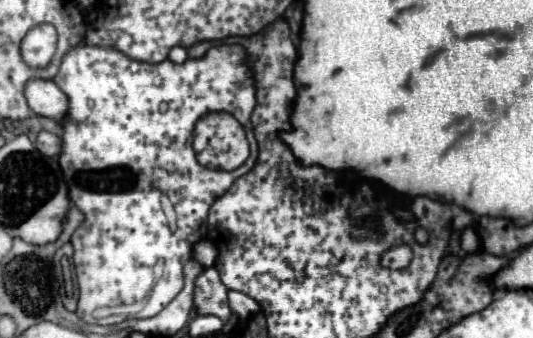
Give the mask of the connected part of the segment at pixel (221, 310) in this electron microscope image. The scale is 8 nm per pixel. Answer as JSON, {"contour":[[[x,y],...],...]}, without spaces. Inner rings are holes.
{"contour":[[[214,267],[204,269],[198,275],[194,287],[194,309],[198,315],[216,315],[222,321],[228,321],[232,311],[228,307],[226,287],[220,281],[220,275]]]}

